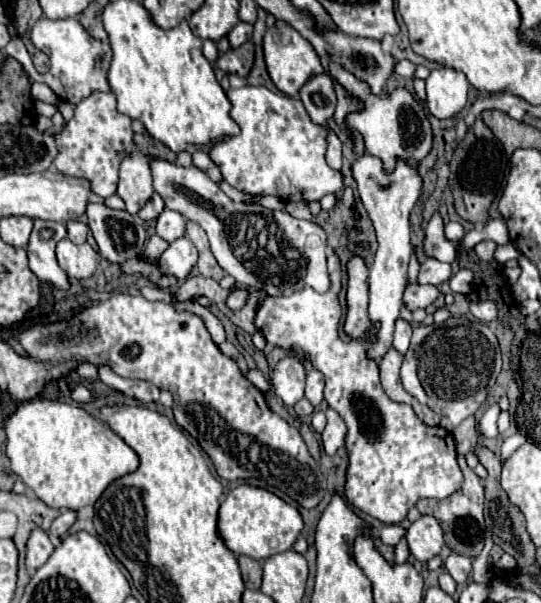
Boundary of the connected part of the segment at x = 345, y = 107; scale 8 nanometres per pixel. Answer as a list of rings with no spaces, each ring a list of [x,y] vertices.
[[[335,81],[335,89],[337,89],[337,99],[339,99],[339,103],[337,103],[337,111],[335,111],[335,117],[333,117],[333,119],[335,119],[339,125],[345,125],[347,113],[361,109],[361,103],[355,101],[355,99],[351,99],[337,81]]]

